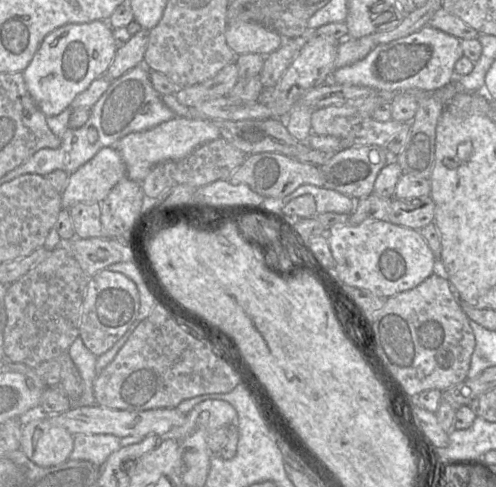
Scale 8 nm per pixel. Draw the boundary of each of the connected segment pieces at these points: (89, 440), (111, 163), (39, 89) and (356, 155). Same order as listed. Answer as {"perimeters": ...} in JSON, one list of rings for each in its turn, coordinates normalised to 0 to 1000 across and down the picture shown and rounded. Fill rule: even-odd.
{"perimeters":[[[[153,891],[141,945],[171,945],[206,957],[216,940],[244,920],[242,901],[224,891]]],[[[232,300],[206,304],[175,335],[139,357],[137,374],[123,394],[125,425],[139,429],[153,417],[202,417],[252,361],[252,339]]],[[[216,43],[141,47],[93,72],[46,146],[54,181],[73,216],[93,238],[121,234],[185,166],[214,150],[234,105],[228,60]]],[[[730,298],[688,306],[643,343],[653,363],[653,386],[675,390],[712,411],[752,396],[754,376],[766,349],[780,339],[778,306],[762,298]]]]}

